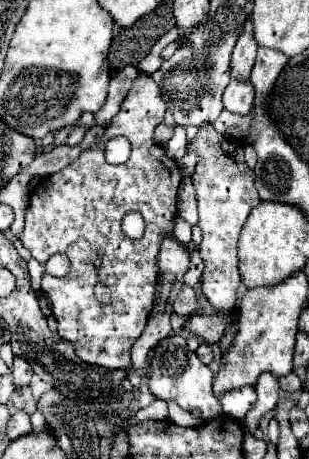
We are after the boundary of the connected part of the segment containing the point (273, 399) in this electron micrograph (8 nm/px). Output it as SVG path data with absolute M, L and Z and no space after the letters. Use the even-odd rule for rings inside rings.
M261 375L261 377L259 377L259 383L255 385L257 403L255 403L255 407L249 411L249 415L245 417L245 421L247 421L247 431L249 431L249 433L253 433L253 431L259 427L261 415L269 413L269 411L277 405L277 389L279 389L279 383L277 383L275 377L271 377L271 375Z

